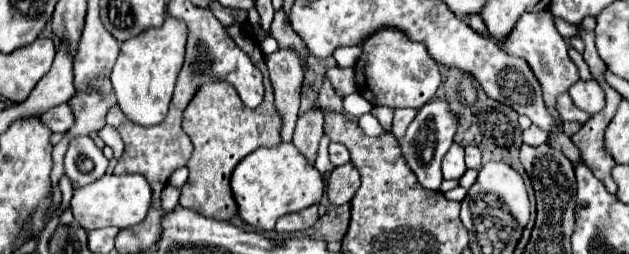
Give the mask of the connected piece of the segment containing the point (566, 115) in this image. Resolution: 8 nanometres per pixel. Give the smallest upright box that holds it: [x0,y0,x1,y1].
[556,93,590,125]

